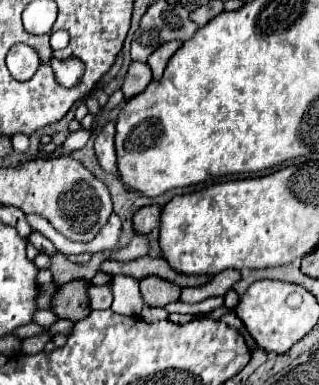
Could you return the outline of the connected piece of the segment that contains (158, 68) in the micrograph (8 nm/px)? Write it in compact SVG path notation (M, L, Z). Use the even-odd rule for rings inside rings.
M179 40L165 42L163 46L159 46L159 48L151 54L151 58L147 60L147 64L149 64L149 66L151 66L151 70L153 70L153 78L155 78L155 80L159 80L159 78L161 78L161 74L163 74L165 66L167 66L167 62L169 62L169 58L177 52L177 48L179 48L181 44L183 44L183 42L179 42Z

